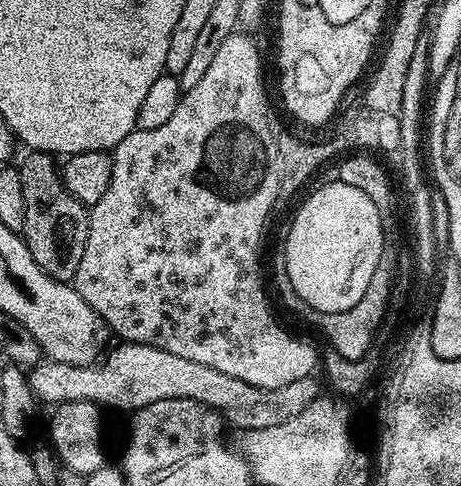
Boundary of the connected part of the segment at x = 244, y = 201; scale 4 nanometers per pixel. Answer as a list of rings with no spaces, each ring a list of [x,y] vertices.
[[[236,31],[225,39],[225,43],[218,48],[213,63],[206,69],[205,75],[198,80],[192,89],[186,90],[183,98],[177,103],[177,111],[173,116],[156,129],[140,129],[136,127],[132,133],[125,135],[121,143],[117,143],[111,153],[113,163],[113,179],[109,179],[109,188],[105,195],[97,199],[95,205],[90,206],[89,220],[91,230],[85,243],[85,255],[81,255],[81,263],[77,263],[77,275],[74,279],[74,287],[101,315],[101,319],[107,325],[112,334],[115,333],[124,342],[136,341],[142,345],[161,347],[161,351],[169,351],[173,355],[181,355],[181,359],[190,359],[196,363],[205,363],[205,367],[213,367],[213,371],[222,371],[225,375],[233,375],[233,379],[245,379],[245,383],[253,383],[253,387],[285,387],[285,383],[294,383],[297,379],[305,379],[312,376],[317,369],[317,353],[307,341],[294,337],[277,318],[271,314],[271,305],[267,302],[267,293],[263,290],[263,277],[259,274],[259,248],[263,245],[263,228],[267,225],[267,216],[279,197],[279,185],[281,189],[281,167],[271,165],[271,155],[281,155],[281,151],[269,151],[269,171],[245,171],[243,173],[243,161],[239,163],[239,169],[233,169],[233,163],[227,159],[231,157],[227,151],[227,145],[223,141],[221,123],[225,119],[233,119],[237,115],[237,103],[247,103],[247,89],[251,89],[251,71],[265,71],[265,61],[259,58],[259,49],[255,46],[254,36],[243,31]]]

